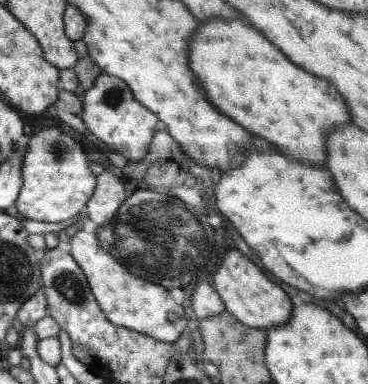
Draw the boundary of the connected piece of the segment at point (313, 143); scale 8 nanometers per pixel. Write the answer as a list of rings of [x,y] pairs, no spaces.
[[[215,17],[199,25],[199,29],[191,37],[189,49],[191,71],[195,73],[195,79],[207,93],[207,99],[223,115],[229,115],[233,121],[239,121],[245,129],[251,129],[251,133],[267,137],[267,141],[275,141],[279,149],[283,149],[283,153],[291,153],[293,157],[305,159],[313,165],[321,165],[325,161],[325,135],[331,132],[333,125],[349,121],[347,105],[329,83],[295,67],[273,43],[269,43],[259,31],[247,27],[239,19],[225,21]]]

